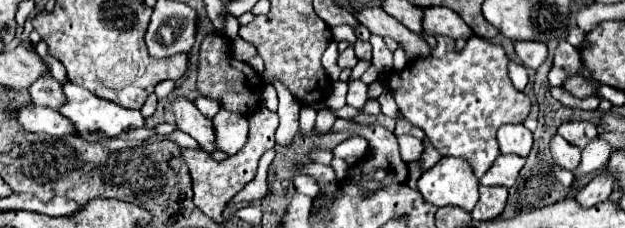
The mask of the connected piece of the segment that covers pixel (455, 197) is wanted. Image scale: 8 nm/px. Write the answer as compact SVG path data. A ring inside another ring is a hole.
M443 156L417 180L421 196L437 206L459 206L471 212L479 200L479 180L465 160Z

